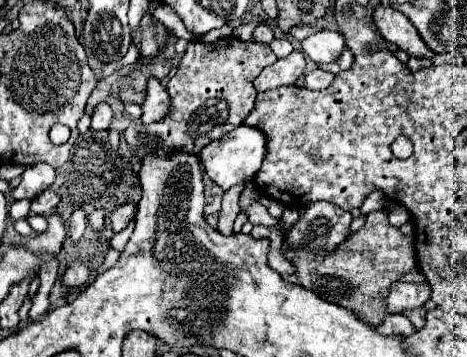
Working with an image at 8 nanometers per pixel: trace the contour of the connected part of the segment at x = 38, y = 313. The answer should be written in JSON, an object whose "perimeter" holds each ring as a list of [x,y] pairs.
{"perimeter":[[[42,281],[40,289],[38,289],[36,297],[34,297],[34,305],[32,305],[32,309],[30,309],[30,319],[32,319],[32,321],[40,319],[40,317],[42,317],[42,315],[48,311],[48,307],[50,307],[48,295],[50,295],[50,289],[52,289],[52,285],[54,285],[54,283]]]}

